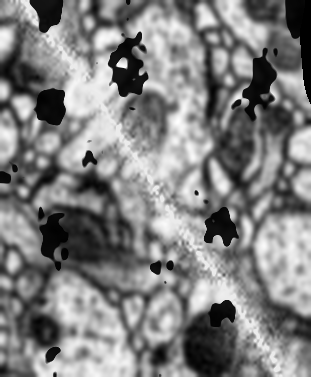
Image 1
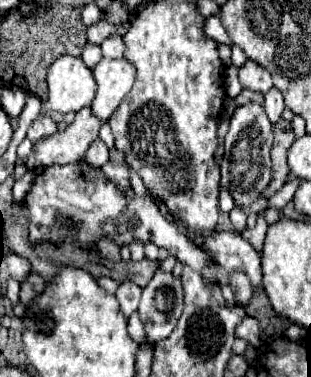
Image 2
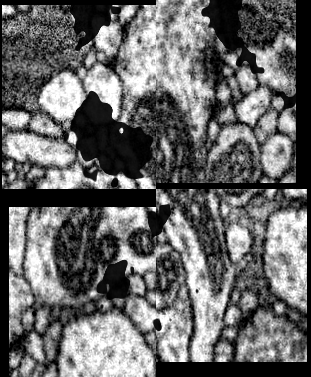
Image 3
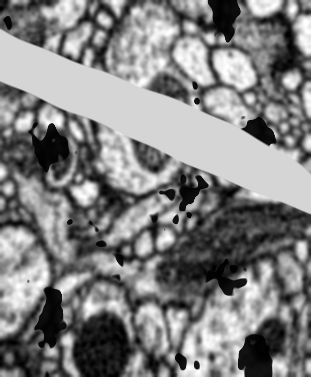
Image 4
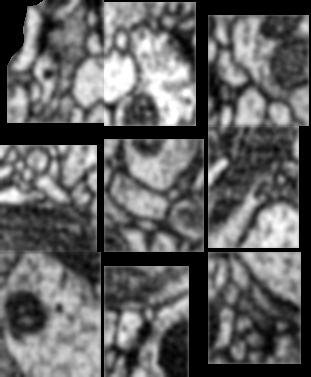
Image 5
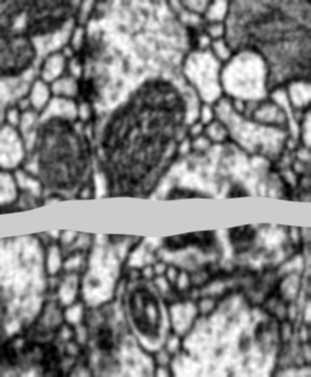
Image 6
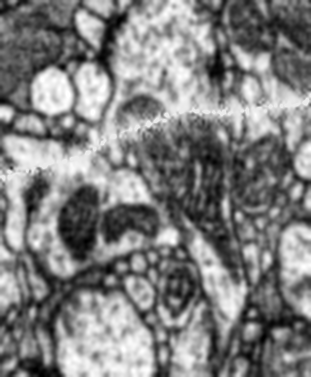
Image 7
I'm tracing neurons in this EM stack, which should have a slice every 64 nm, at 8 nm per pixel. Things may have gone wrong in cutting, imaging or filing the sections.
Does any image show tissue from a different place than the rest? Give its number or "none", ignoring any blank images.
none

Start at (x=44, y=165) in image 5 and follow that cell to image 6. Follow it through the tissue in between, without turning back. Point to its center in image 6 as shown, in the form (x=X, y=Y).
(x=268, y=113)

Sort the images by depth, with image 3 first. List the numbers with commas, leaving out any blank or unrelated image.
3, 7, 6, 2, 1, 4, 5

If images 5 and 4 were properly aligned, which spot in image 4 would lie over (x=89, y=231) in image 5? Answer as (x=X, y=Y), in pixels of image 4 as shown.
(x=212, y=219)

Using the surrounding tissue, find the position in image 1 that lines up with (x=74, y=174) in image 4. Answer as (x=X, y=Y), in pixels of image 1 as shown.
(x=225, y=150)

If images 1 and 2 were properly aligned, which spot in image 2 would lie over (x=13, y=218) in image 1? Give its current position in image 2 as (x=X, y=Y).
(x=8, y=209)

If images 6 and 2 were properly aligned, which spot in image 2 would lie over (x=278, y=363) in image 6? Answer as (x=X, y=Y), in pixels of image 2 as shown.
(x=32, y=356)

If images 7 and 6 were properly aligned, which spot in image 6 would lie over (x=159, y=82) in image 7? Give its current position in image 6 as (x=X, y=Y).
(x=140, y=63)

